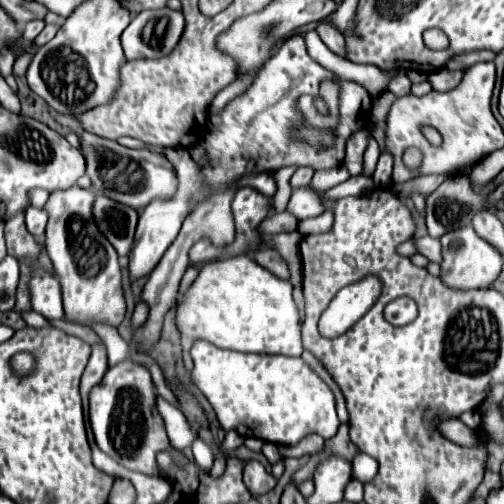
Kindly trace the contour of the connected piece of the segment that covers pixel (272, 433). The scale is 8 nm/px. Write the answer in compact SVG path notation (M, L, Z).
M204 340L194 342L192 378L210 400L222 428L234 430L244 438L260 438L272 444L294 446L310 434L332 438L340 426L334 394L302 362L302 358L242 354L220 350Z

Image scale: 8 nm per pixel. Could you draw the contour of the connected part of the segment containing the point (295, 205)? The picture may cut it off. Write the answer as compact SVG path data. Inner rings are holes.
M304 186L292 192L292 198L288 202L288 212L292 212L298 220L306 220L324 214L324 204L314 192L308 190L308 186Z

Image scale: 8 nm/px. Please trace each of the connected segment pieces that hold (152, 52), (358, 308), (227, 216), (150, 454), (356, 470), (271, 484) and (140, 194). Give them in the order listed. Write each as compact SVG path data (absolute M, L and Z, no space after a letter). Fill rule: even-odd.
M144 10L122 32L122 48L128 60L160 58L172 52L184 30L184 16L178 10Z
M366 276L350 286L344 288L334 300L328 304L328 308L322 312L318 330L326 338L334 338L344 334L348 328L352 328L376 302L376 298L382 292L382 282L376 276Z
M292 36L284 42L284 46L260 68L252 84L244 94L230 100L224 110L216 116L208 118L208 134L204 136L204 144L200 144L206 152L206 166L200 166L202 184L210 190L210 196L204 202L198 202L190 214L186 216L180 234L162 256L158 266L152 270L144 290L140 294L142 302L150 306L148 320L134 332L130 342L130 350L140 350L148 354L148 350L160 340L162 322L166 312L172 308L180 280L184 270L188 268L188 250L202 238L208 238L214 246L224 248L234 240L234 220L230 202L236 194L236 180L246 174L262 174L276 172L284 166L310 166L312 170L330 170L342 164L344 148L348 138L362 128L370 126L370 108L372 96L368 90L356 82L340 80L340 124L336 128L336 146L328 150L316 150L310 146L296 146L292 140L292 132L296 130L296 98L302 94L319 93L320 80L332 78L328 70L324 70L318 62L314 62L304 46L302 36Z
M126 358L110 368L100 384L90 392L90 424L96 436L98 448L112 456L122 466L144 472L148 476L158 476L156 454L160 450L170 450L164 420L156 414L156 390L146 366Z
M358 452L354 458L352 458L352 478L360 480L362 484L366 484L368 480L372 480L378 472L378 462L364 454L364 452Z
M250 460L248 470L244 474L244 482L246 482L246 486L248 486L248 490L250 490L252 496L262 496L262 494L270 492L276 486L278 480L272 474L266 474L264 468L262 468L262 472L258 472L256 464L258 462Z
M82 132L82 154L86 158L86 174L92 180L92 190L96 194L108 196L114 202L126 204L136 212L142 212L152 200L172 198L178 188L176 170L172 164L158 154L148 150L132 150L124 148L118 142L100 138L90 132Z

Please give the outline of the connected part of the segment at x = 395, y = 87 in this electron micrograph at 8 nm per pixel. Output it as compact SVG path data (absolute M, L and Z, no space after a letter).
M398 72L398 74L388 82L388 90L394 92L396 96L404 96L404 94L410 92L410 84L412 84L412 82L408 80L406 72Z

